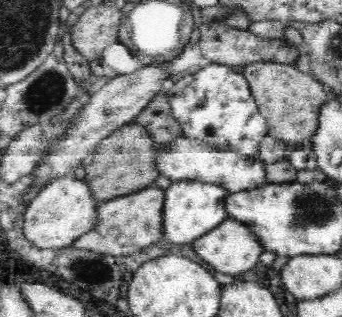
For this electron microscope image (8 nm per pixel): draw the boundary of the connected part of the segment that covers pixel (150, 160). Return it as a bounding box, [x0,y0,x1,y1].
[85,122,159,203]

